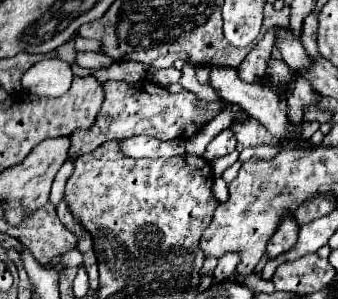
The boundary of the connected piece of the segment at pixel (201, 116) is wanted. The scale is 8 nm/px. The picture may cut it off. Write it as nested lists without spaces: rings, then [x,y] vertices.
[[[141,79],[137,83],[125,83],[125,81],[103,81],[105,101],[101,105],[101,111],[89,129],[77,129],[69,135],[71,147],[69,147],[69,159],[75,161],[83,153],[95,151],[105,141],[119,141],[133,135],[149,135],[159,141],[171,141],[171,139],[189,139],[193,133],[197,133],[205,123],[209,123],[225,105],[223,101],[207,103],[199,99],[197,95],[189,91],[181,93],[169,93],[165,87],[155,85],[149,79]]]

